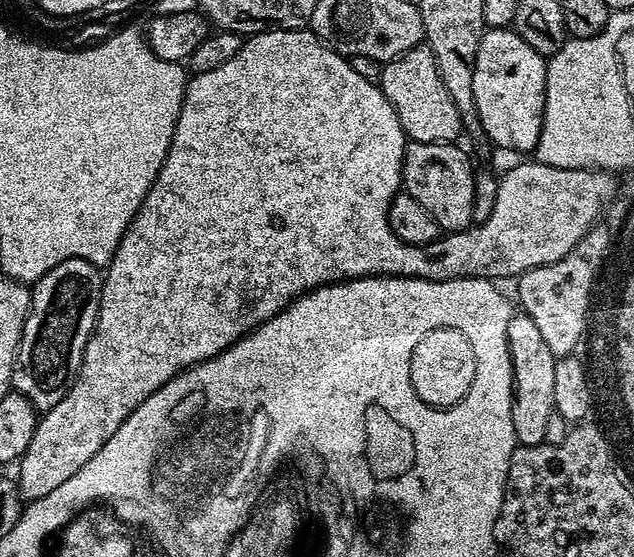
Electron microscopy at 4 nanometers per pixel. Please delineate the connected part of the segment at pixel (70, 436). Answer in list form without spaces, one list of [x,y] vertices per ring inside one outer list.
[[[309,28],[269,30],[251,34],[243,41],[240,52],[232,56],[232,60],[220,64],[220,68],[214,69],[213,72],[193,75],[186,84],[186,95],[182,101],[180,116],[164,164],[152,188],[146,193],[146,199],[142,201],[132,224],[124,232],[110,265],[105,267],[98,319],[84,348],[78,379],[72,384],[72,388],[68,388],[68,396],[64,396],[60,404],[56,404],[39,417],[38,427],[34,429],[32,440],[17,463],[16,481],[23,499],[33,500],[40,496],[48,496],[48,492],[60,488],[64,480],[76,476],[76,472],[80,472],[80,468],[84,468],[84,464],[88,464],[88,460],[92,460],[92,456],[96,456],[96,452],[100,452],[100,448],[104,448],[104,444],[112,440],[116,428],[120,428],[120,424],[124,424],[124,420],[132,416],[132,412],[136,412],[139,404],[148,400],[148,396],[152,396],[165,382],[172,380],[177,374],[197,367],[199,365],[197,362],[209,363],[217,354],[245,338],[251,330],[261,326],[270,318],[275,318],[295,298],[301,298],[303,294],[317,290],[320,286],[371,276],[422,278],[426,282],[448,282],[451,278],[467,277],[472,271],[475,278],[517,279],[518,275],[532,268],[547,266],[568,256],[568,252],[572,252],[572,248],[580,244],[583,236],[594,229],[601,219],[598,217],[601,216],[602,209],[613,200],[614,193],[618,190],[617,184],[614,183],[615,175],[605,170],[565,170],[537,160],[522,162],[497,179],[498,199],[495,201],[495,207],[492,208],[492,214],[488,220],[475,225],[472,230],[474,250],[470,246],[454,246],[449,254],[446,250],[434,250],[438,248],[409,246],[392,233],[388,224],[388,208],[402,186],[402,158],[406,155],[407,141],[397,112],[392,108],[390,101],[382,95],[381,85],[360,76],[356,69],[352,68],[350,60],[339,54],[333,46],[326,45]]]

